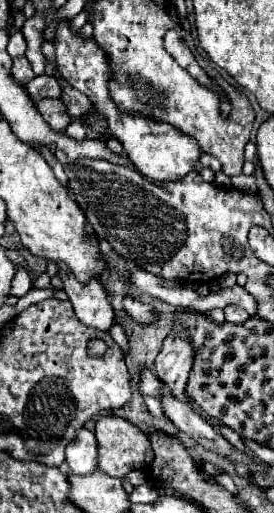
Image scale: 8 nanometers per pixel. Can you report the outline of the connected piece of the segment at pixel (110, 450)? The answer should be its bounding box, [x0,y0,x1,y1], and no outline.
[95,417,155,477]

